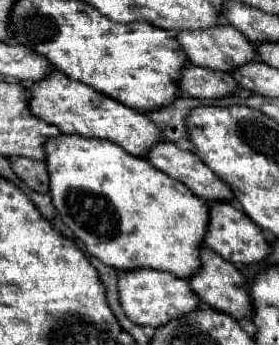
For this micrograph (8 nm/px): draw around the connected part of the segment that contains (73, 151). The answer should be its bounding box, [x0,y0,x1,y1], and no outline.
[43,133,209,279]

